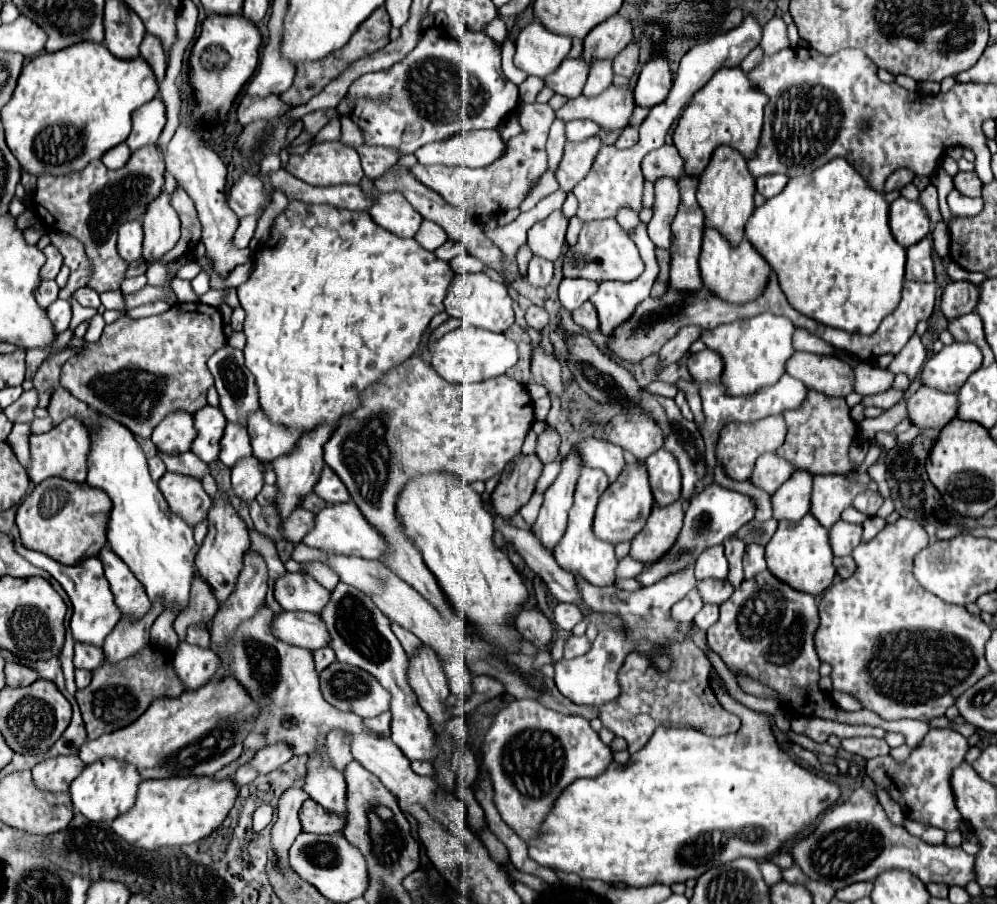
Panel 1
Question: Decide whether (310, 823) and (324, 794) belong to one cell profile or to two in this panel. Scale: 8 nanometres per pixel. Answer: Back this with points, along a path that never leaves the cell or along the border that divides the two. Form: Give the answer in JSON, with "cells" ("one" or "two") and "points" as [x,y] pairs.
{"cells":"two","points":[[310,799],[314,800],[314,802],[317,802],[320,806],[322,806],[322,808],[325,808],[328,812],[339,814],[346,821]]}

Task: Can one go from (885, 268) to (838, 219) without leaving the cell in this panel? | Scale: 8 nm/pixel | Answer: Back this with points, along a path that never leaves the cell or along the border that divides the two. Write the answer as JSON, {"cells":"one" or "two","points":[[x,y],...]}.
{"cells":"one","points":[[873,273],[829,254]]}

